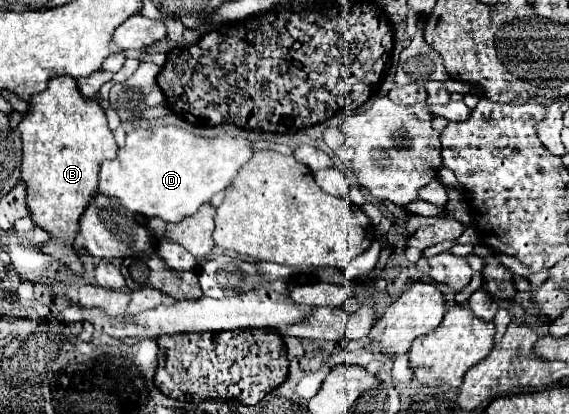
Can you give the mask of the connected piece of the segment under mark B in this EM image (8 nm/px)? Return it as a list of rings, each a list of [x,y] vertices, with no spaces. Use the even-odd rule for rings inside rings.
[[[53,77],[49,79],[49,87],[45,91],[27,99],[29,111],[19,123],[23,141],[21,177],[27,183],[31,219],[37,227],[51,233],[43,251],[67,263],[73,273],[81,273],[81,263],[73,251],[81,211],[85,211],[85,205],[89,205],[89,199],[97,191],[101,161],[115,159],[117,155],[113,131],[107,127],[105,109],[99,103],[97,95],[89,99],[83,97],[73,77]],[[53,227],[61,227],[61,239]]]

